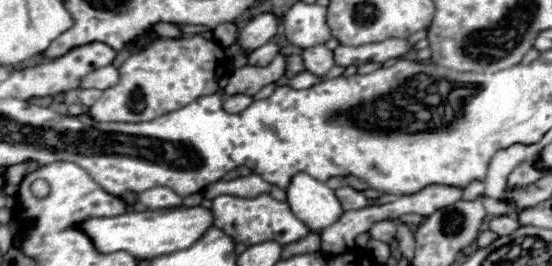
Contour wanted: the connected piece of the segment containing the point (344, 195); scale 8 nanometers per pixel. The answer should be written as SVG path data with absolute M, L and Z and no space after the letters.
M344 188L344 190L336 190L336 196L342 204L344 210L358 210L358 208L364 208L368 206L368 200L362 192L354 190L354 188Z

